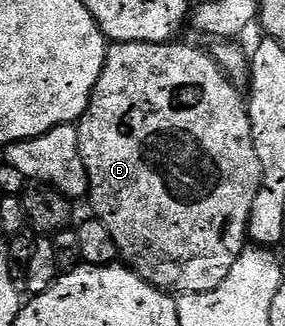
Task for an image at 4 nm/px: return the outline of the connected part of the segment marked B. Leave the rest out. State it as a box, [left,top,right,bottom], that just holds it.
[76,41,262,296]

